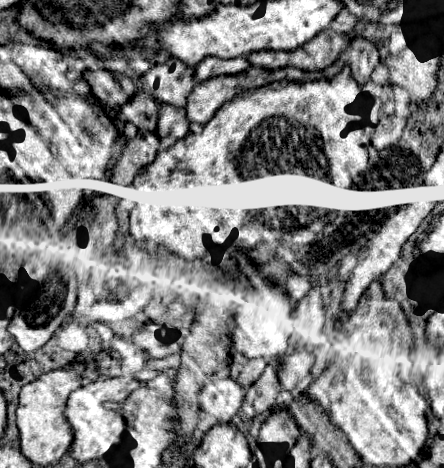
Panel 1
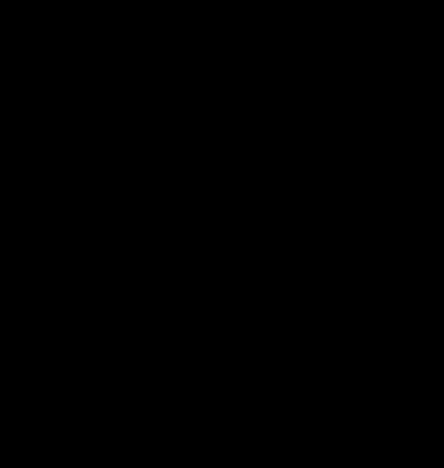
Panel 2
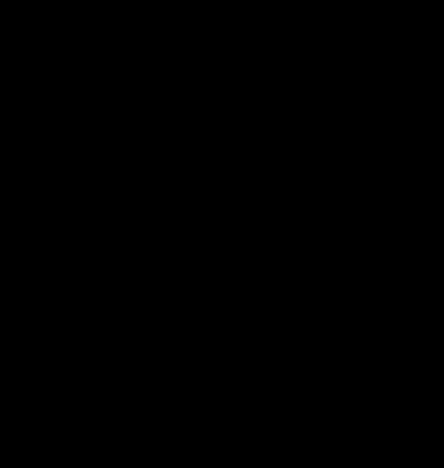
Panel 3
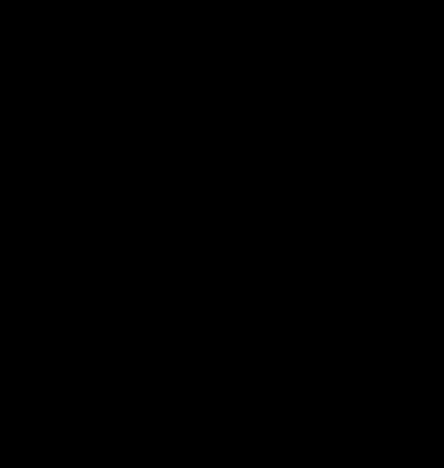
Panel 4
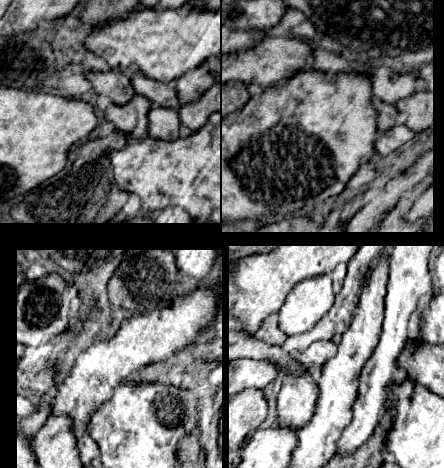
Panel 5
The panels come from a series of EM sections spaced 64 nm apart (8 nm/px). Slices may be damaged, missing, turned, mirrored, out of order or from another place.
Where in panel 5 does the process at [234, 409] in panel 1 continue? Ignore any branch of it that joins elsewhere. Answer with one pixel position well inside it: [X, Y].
[239, 375]

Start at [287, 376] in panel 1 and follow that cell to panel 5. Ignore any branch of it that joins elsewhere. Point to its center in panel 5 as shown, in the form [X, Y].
[315, 356]

